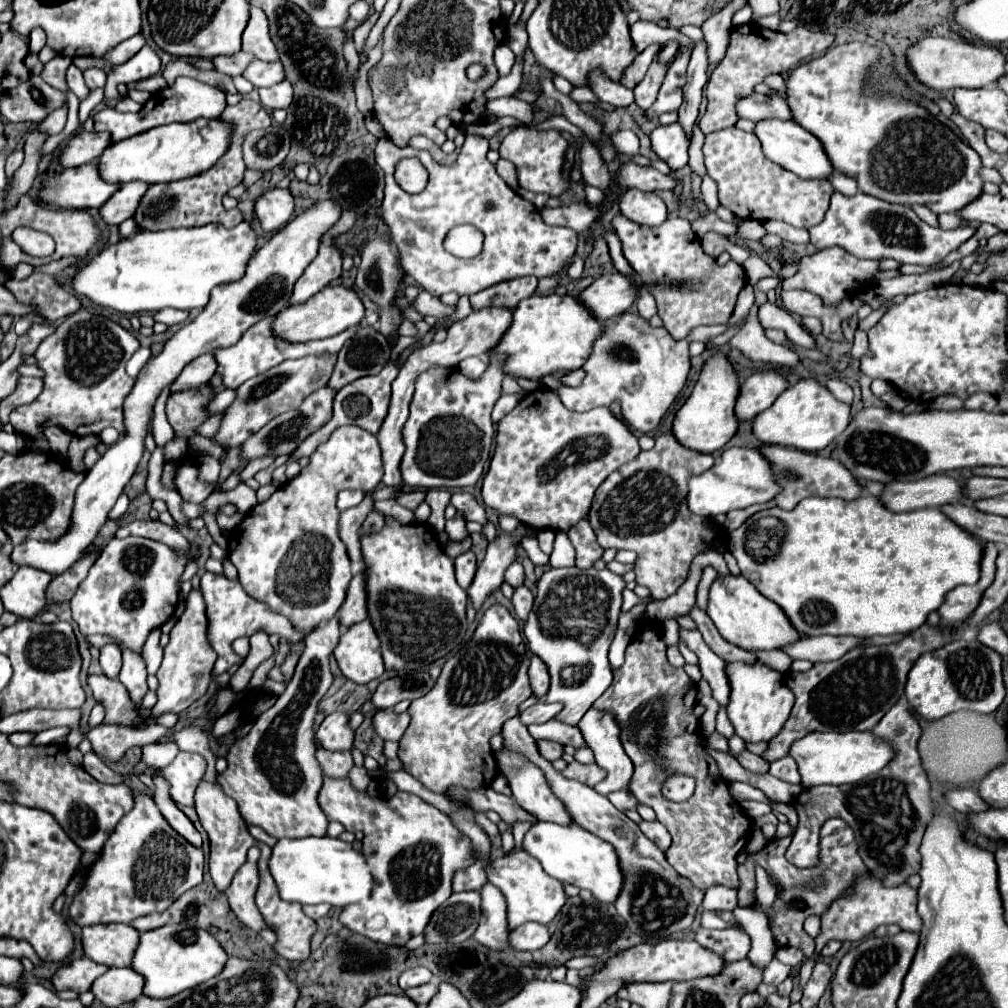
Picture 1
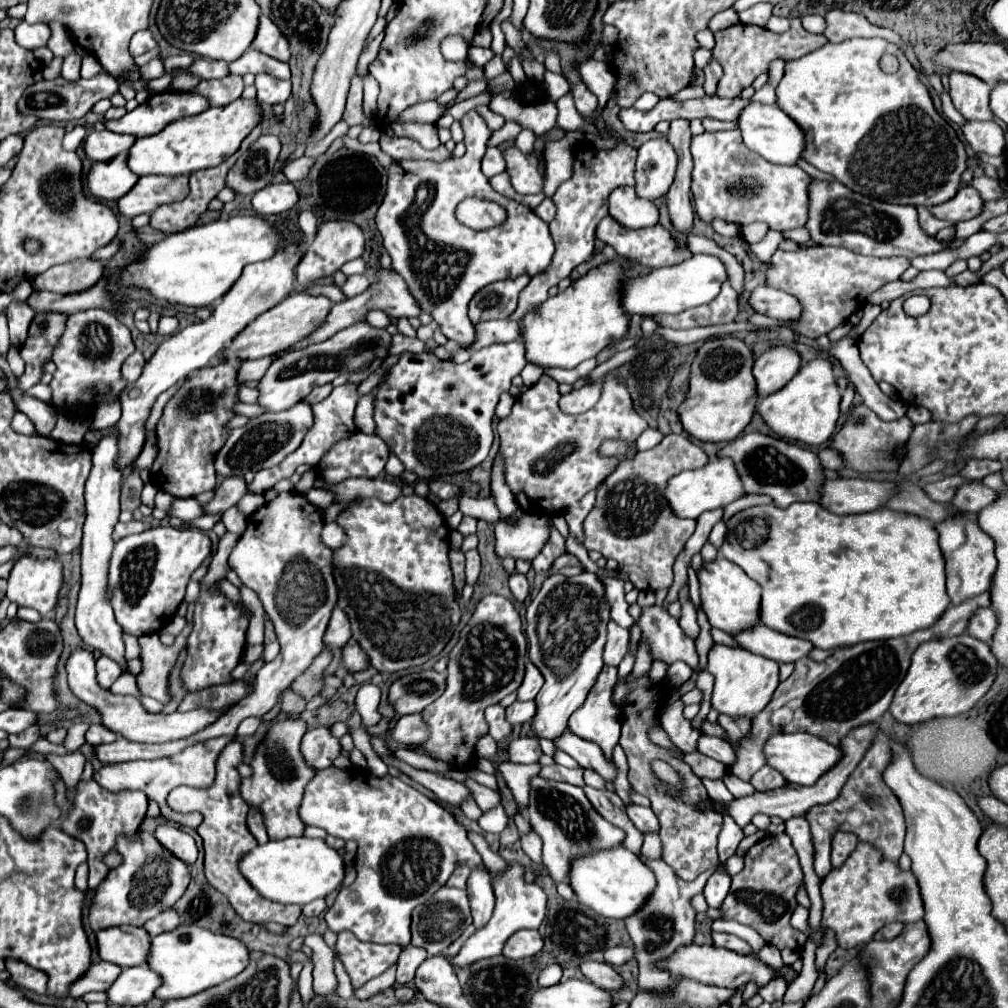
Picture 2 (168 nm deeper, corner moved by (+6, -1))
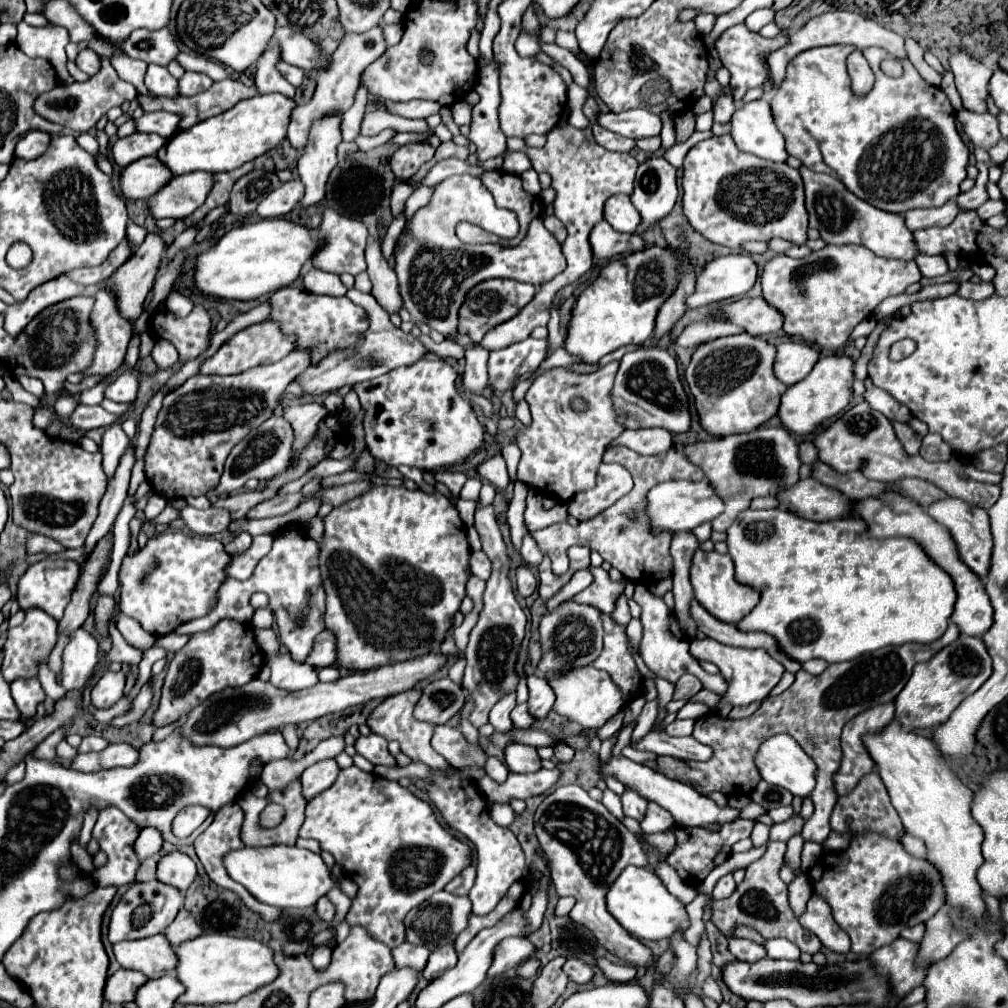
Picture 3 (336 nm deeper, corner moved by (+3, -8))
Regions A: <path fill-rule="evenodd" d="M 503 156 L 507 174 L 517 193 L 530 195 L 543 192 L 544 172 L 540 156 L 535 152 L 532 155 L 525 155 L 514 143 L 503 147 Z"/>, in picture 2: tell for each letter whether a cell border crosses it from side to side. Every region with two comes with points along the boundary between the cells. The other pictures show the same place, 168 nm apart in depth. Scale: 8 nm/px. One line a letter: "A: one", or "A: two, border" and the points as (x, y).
A: one

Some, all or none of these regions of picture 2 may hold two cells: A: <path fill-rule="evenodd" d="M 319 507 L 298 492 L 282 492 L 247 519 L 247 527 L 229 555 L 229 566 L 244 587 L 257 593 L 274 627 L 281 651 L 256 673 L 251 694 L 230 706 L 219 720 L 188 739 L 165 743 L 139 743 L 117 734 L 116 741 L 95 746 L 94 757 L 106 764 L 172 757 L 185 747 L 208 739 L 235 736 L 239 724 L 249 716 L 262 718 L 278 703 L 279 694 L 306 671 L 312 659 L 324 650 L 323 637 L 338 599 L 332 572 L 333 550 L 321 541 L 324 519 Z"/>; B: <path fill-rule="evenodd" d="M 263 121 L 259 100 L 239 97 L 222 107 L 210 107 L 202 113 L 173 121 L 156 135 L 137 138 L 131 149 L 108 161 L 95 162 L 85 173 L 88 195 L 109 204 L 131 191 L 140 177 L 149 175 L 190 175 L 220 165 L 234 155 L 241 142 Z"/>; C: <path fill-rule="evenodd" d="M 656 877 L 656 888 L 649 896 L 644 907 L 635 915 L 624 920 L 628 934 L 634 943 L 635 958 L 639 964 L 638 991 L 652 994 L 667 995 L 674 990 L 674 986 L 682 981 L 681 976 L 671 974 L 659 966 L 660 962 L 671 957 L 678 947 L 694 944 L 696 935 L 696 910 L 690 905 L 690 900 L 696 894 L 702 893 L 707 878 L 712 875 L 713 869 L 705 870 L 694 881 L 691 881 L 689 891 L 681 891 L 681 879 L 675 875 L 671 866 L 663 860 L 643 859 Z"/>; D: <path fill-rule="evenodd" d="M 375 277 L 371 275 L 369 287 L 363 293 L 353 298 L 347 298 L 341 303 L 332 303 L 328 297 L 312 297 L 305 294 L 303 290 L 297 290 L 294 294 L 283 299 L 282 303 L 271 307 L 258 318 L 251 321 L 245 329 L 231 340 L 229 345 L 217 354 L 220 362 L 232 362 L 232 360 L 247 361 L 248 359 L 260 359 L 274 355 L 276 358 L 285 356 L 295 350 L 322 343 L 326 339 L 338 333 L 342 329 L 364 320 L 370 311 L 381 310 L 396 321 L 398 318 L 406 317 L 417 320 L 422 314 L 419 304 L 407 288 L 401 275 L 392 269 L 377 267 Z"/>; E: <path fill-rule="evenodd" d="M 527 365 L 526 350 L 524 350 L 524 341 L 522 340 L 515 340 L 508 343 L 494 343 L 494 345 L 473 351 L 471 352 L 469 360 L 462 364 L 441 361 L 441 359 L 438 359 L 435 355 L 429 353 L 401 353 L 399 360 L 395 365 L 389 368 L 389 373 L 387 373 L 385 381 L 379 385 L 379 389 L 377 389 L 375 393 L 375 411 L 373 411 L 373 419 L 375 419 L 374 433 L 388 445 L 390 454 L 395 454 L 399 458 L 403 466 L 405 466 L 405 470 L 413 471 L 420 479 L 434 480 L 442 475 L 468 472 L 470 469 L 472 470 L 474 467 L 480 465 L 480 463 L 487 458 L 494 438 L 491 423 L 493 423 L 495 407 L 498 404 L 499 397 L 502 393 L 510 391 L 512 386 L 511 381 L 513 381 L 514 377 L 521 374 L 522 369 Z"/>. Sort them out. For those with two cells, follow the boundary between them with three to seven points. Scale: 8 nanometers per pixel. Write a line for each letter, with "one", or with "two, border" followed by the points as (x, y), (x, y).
A: one
B: two, border (128, 152), (127, 165), (140, 176)
C: one
D: two, border (334, 304), (326, 315), (325, 320), (306, 337), (301, 338), (274, 355)
E: one

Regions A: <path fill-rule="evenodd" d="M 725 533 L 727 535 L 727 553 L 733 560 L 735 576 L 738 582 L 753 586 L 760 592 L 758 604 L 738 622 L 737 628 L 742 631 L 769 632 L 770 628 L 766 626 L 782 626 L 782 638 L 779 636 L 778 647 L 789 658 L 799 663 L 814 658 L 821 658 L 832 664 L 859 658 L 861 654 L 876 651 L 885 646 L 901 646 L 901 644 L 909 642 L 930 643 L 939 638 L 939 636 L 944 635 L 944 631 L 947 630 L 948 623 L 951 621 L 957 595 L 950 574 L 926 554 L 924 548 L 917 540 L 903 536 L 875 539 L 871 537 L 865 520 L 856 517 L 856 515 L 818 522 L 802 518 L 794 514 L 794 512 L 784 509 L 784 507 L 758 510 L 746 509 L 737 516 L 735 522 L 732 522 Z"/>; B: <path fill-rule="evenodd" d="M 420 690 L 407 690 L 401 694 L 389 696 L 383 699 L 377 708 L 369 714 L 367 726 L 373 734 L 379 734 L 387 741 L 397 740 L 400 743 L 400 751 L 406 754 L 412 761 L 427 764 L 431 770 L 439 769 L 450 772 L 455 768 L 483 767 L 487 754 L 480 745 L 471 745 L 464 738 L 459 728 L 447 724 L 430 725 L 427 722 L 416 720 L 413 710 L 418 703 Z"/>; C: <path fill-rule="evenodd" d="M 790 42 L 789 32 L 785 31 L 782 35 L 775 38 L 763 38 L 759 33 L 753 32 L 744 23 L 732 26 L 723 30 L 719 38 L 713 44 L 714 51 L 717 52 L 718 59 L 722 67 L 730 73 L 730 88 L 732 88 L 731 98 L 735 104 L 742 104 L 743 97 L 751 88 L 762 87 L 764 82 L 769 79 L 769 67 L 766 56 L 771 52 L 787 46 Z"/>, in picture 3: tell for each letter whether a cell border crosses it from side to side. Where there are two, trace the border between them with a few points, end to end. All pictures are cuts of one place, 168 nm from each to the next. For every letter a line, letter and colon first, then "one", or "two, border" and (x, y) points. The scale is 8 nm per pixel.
A: one
B: two, border (433, 725), (429, 744), (452, 768)
C: one

